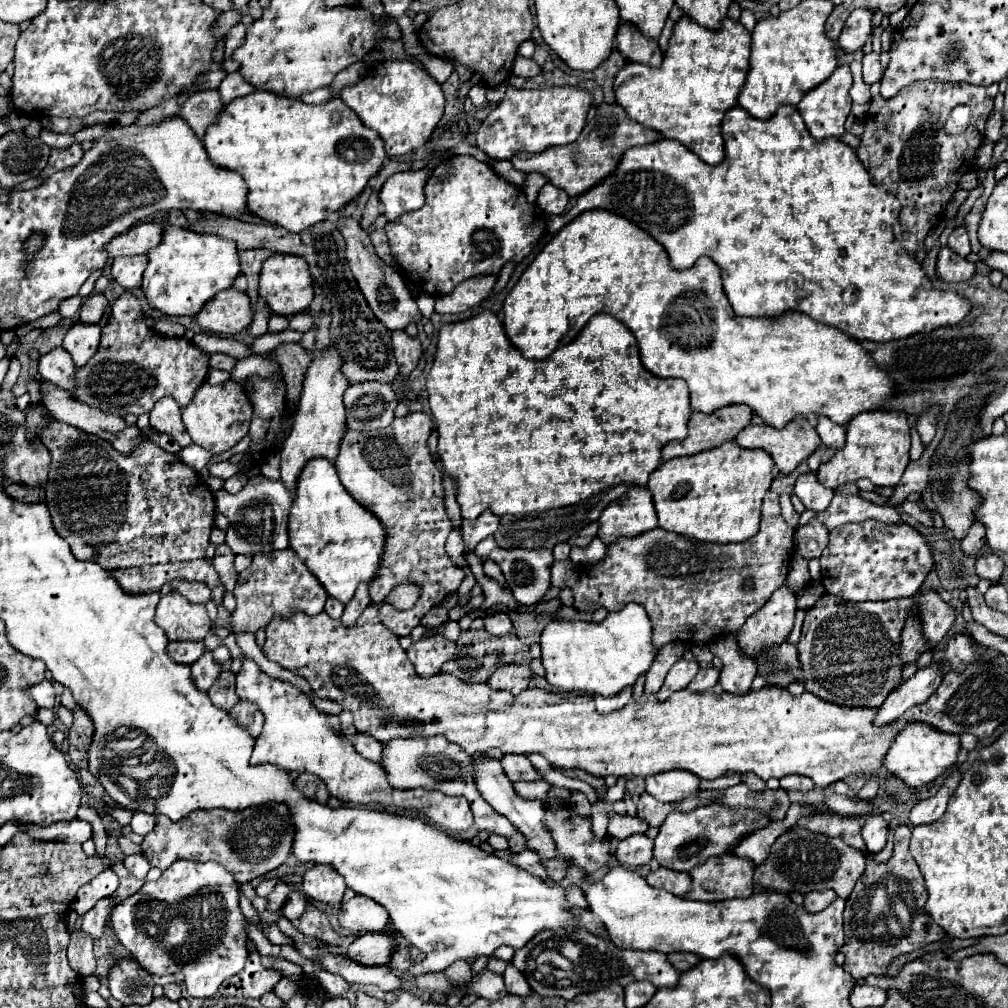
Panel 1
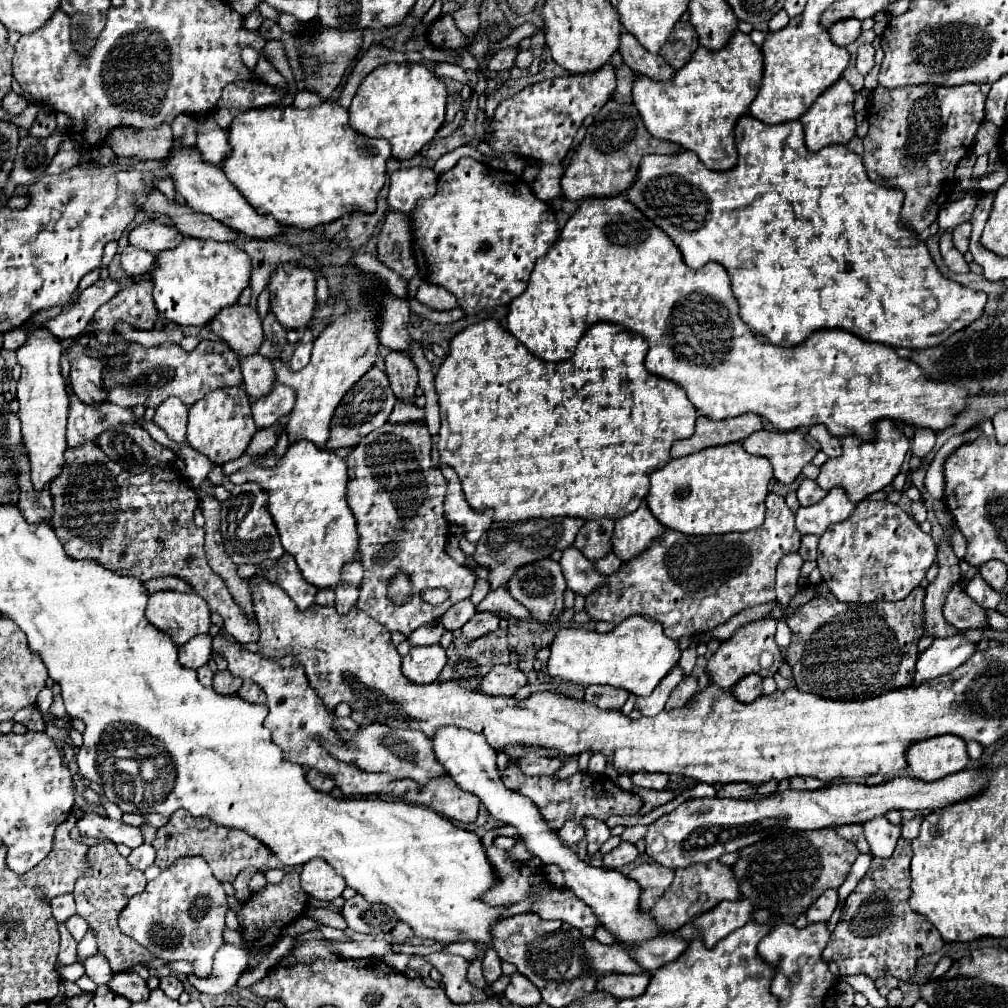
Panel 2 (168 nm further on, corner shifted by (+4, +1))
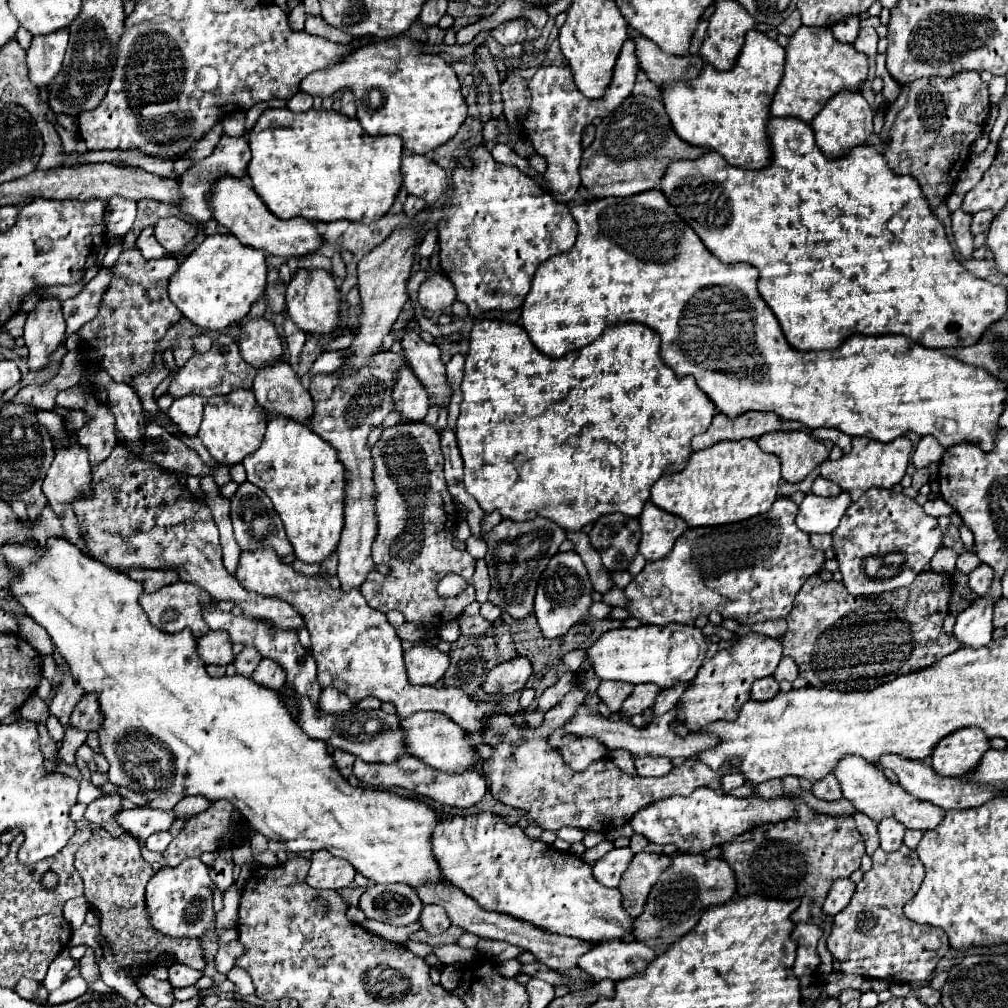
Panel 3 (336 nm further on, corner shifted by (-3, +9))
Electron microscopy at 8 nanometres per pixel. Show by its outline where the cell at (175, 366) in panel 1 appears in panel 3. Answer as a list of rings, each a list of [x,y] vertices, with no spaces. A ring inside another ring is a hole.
[[[219,335],[219,339],[213,343],[213,347],[207,353],[193,355],[191,359],[187,359],[183,367],[171,371],[171,383],[167,395],[171,395],[173,399],[183,395],[199,395],[203,399],[209,399],[213,395],[231,393],[233,389],[251,389],[253,377],[255,377],[255,367],[249,363],[245,367],[245,359],[241,357],[237,343],[229,335]]]

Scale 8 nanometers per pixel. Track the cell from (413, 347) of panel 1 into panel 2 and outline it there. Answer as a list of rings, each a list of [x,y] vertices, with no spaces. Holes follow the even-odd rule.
[[[392,351],[386,357],[386,373],[396,399],[404,403],[414,403],[416,387],[418,387],[418,371],[414,361],[404,353]]]

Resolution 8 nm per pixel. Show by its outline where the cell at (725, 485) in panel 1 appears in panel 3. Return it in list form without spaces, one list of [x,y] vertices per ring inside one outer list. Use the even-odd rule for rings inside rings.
[[[755,439],[719,441],[689,455],[681,471],[665,473],[651,489],[651,503],[681,517],[689,527],[713,527],[767,513],[781,481],[779,457],[759,449]]]

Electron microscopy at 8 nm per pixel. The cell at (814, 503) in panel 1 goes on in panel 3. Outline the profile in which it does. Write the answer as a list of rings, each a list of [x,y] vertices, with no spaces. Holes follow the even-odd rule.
[[[817,477],[813,481],[813,487],[811,487],[811,493],[815,495],[823,495],[823,497],[833,497],[833,495],[839,495],[841,493],[841,487],[833,481],[827,481],[823,477]]]

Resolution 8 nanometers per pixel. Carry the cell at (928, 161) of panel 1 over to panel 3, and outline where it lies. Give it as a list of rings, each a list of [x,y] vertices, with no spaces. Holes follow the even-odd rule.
[[[963,71],[949,79],[917,79],[905,83],[901,85],[899,97],[893,103],[889,103],[885,113],[885,125],[881,131],[883,157],[893,173],[913,175],[919,181],[921,191],[933,211],[945,201],[959,173],[965,169],[969,161],[969,147],[983,133],[985,127],[985,121],[977,121],[977,119],[987,109],[989,109],[987,83],[979,77],[977,71]]]

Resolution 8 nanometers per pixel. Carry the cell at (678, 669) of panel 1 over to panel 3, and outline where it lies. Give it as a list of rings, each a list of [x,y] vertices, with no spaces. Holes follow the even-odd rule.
[[[653,683],[635,685],[633,695],[629,695],[629,697],[627,697],[627,703],[623,703],[623,707],[621,707],[623,719],[631,719],[635,713],[643,713],[645,709],[653,707],[659,693],[661,693],[661,689],[655,687]]]

